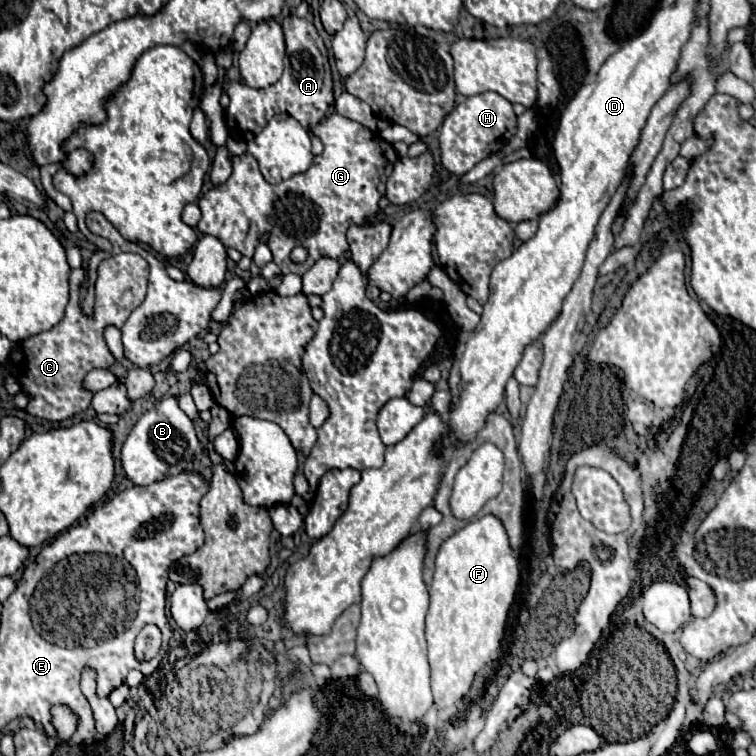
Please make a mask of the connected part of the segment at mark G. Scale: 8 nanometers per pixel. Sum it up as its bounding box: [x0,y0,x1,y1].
[197,114,399,276]

